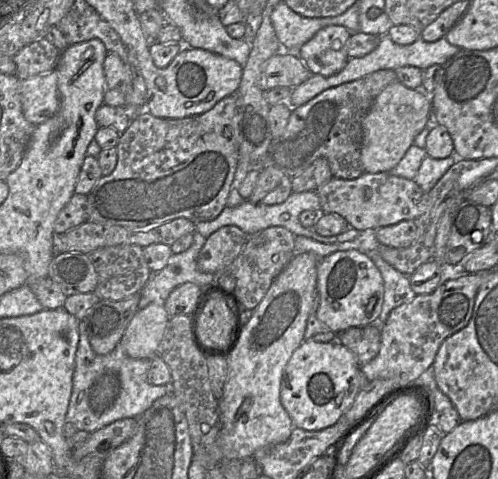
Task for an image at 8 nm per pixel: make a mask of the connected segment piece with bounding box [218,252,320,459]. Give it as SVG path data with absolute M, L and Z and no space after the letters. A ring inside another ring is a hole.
M312 252L295 255L272 282L266 295L253 310L246 325L240 325L236 338L223 355L227 359L228 376L223 394L218 400L221 429L218 446L226 459L253 457L259 450L265 450L287 441L293 430L293 422L280 400L281 382L285 366L293 352L304 341L307 319L313 307L317 292L317 266L320 257Z

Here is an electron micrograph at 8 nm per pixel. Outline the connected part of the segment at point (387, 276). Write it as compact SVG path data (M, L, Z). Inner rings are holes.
M378 252L364 254L373 261L383 278L384 300L377 323L384 324L394 308L412 302L416 297L416 293L410 286L410 276L399 272L388 264Z

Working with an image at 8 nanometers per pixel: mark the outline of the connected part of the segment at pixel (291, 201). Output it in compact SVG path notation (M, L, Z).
M308 191L296 193L292 192L290 196L281 204L276 205L264 205L264 204L252 204L249 201L243 201L240 205L235 207L225 207L224 210L211 221L203 221L196 224L197 233L201 234L205 238L217 231L223 226L235 225L240 228L244 233L248 235L257 234L269 227L280 226L291 231L295 236L305 236L318 242L326 244L340 244L354 240L360 235L359 230L350 226L345 232L336 236L321 236L313 227L303 227L299 220L299 215L306 210L320 211L321 204L316 192Z

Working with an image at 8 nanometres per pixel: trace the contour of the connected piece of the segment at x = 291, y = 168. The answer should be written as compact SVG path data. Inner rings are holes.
M382 69L360 79L329 88L306 104L294 108L284 132L272 138L266 151L258 158L260 169L273 168L293 179L301 175L316 159L325 158L329 163L332 175L336 178L352 180L363 173L361 163L362 121L370 110L376 97L389 84L397 81L394 70Z

